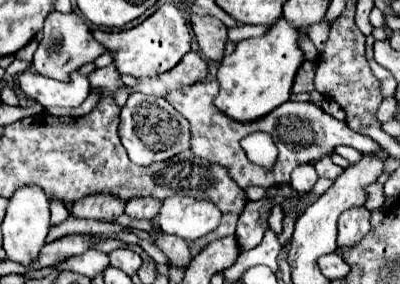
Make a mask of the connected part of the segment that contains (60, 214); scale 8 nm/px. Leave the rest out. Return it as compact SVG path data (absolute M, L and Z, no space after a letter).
M53 200L51 202L51 224L57 226L57 224L61 224L67 218L69 218L69 210L59 200Z

